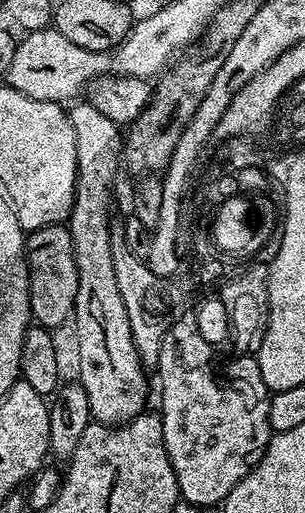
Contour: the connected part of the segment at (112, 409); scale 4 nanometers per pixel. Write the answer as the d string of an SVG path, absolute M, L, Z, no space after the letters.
M90 103L72 104L69 116L73 123L73 135L77 139L77 175L75 176L75 202L71 208L69 228L75 258L77 259L77 275L79 276L79 296L91 297L91 309L99 320L99 329L83 329L79 333L79 373L77 379L85 387L89 395L89 407L92 418L96 422L112 427L123 424L144 412L147 401L147 377L143 360L139 358L137 347L133 343L133 331L129 327L129 315L125 315L125 303L121 299L121 291L117 287L117 278L113 271L113 247L111 246L112 222L107 221L111 213L111 188L115 185L115 176L121 169L124 134L121 126L113 123L106 115L101 115L97 107Z

